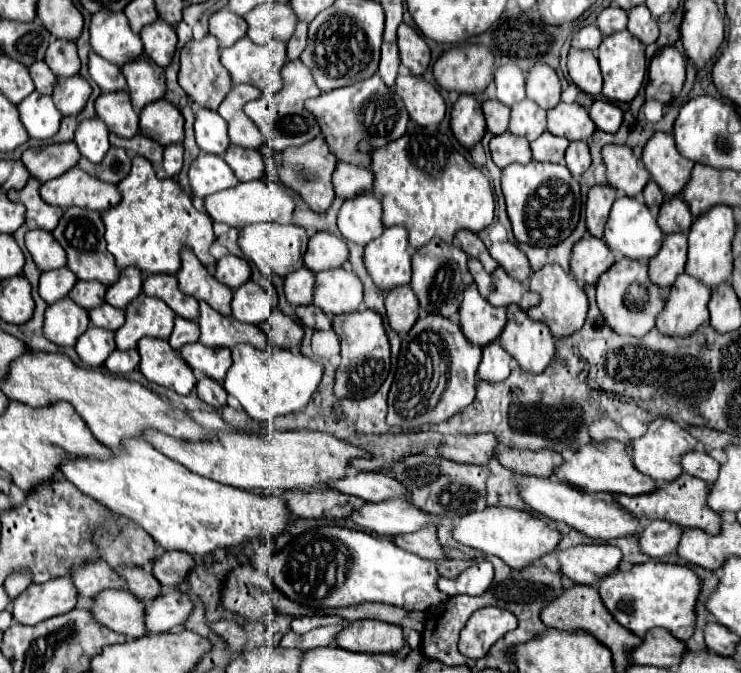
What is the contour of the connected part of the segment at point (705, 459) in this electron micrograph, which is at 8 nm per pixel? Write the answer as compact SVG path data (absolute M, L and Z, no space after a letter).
M690 451L680 459L682 471L698 477L702 481L706 481L708 485L712 485L712 481L716 481L716 473L720 469L718 461L714 461L710 455L706 455L704 451Z

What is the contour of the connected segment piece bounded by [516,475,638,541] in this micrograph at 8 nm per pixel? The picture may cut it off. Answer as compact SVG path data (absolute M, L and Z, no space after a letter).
M516 475L516 489L522 497L522 501L534 509L536 513L552 519L566 523L580 533L592 537L592 539L614 539L614 537L624 537L624 535L634 535L638 519L632 515L624 513L620 505L614 501L610 493L588 493L578 487L570 487L568 483L560 483L554 479L542 479L542 477L530 477L530 475Z

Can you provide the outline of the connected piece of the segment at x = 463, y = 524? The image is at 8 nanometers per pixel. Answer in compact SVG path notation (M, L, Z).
M484 507L482 511L470 511L464 517L460 517L458 523L452 527L454 541L478 549L484 555L496 555L504 559L506 565L514 569L522 569L524 565L530 565L532 561L540 559L542 555L556 549L560 541L560 533L552 529L546 521L540 517L518 511L518 509L506 509L506 507Z

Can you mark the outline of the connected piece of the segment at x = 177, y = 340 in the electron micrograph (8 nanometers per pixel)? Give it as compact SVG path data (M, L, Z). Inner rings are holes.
M174 317L174 331L168 339L168 343L178 351L186 343L194 343L200 337L200 329L196 321L188 321L184 317Z

